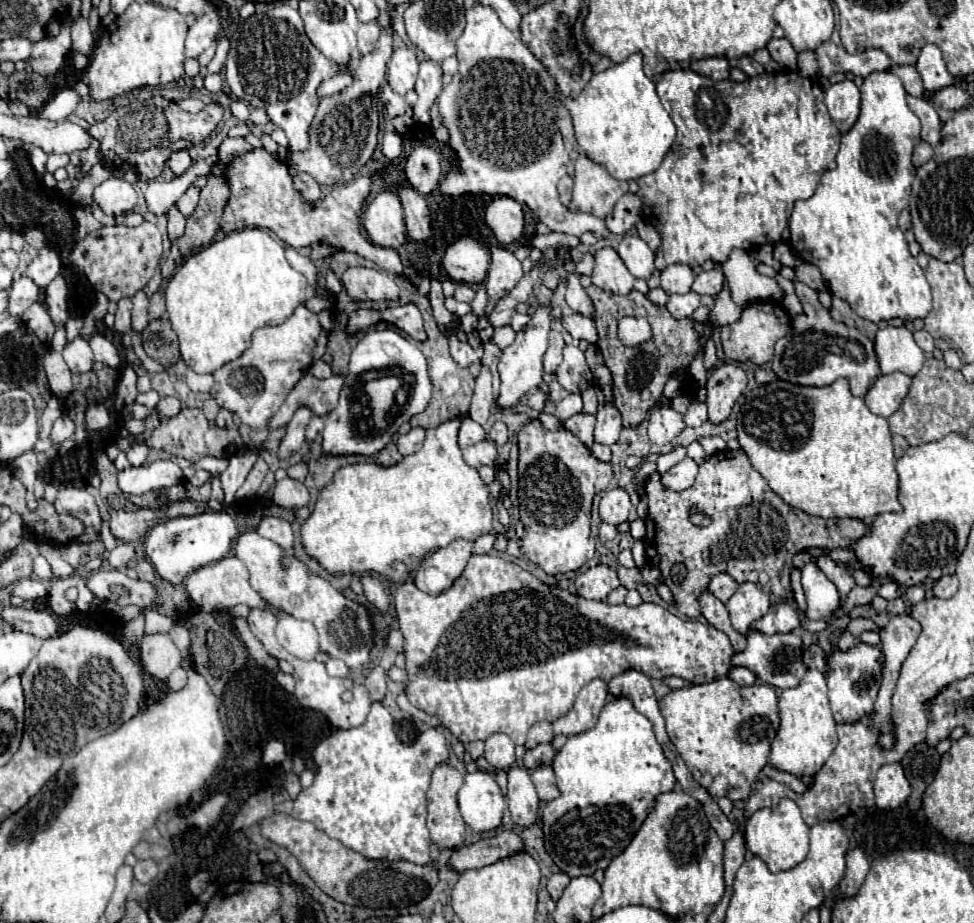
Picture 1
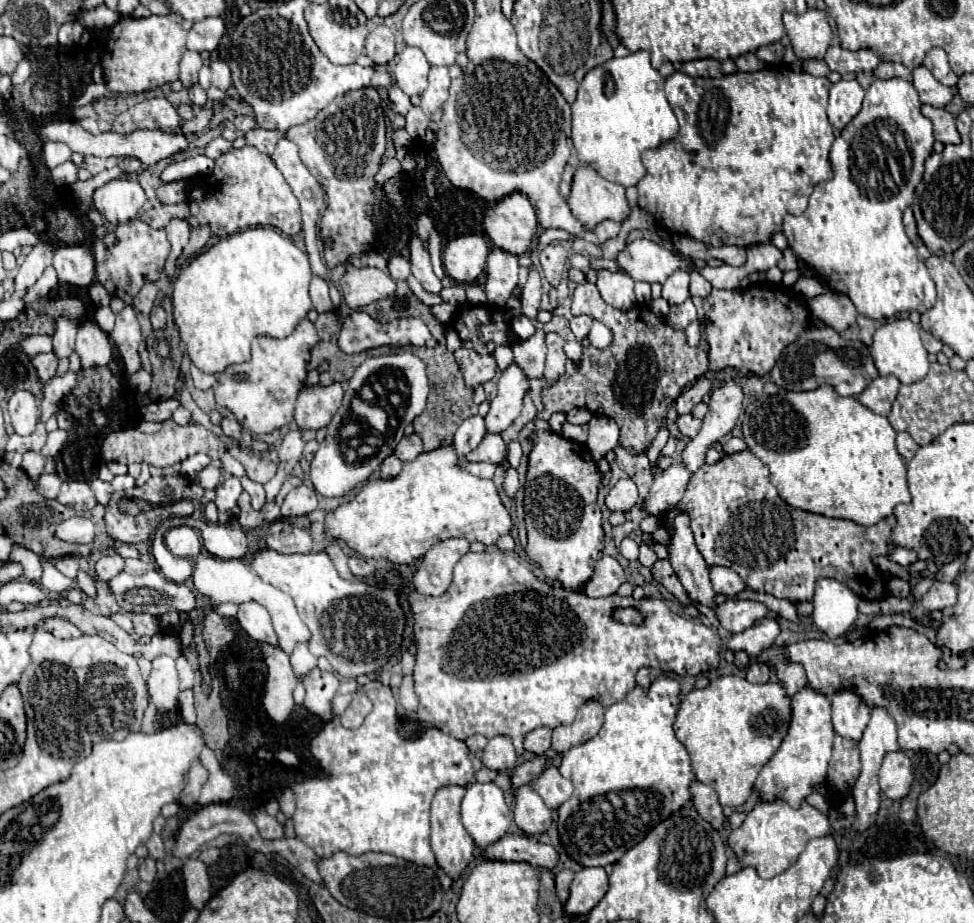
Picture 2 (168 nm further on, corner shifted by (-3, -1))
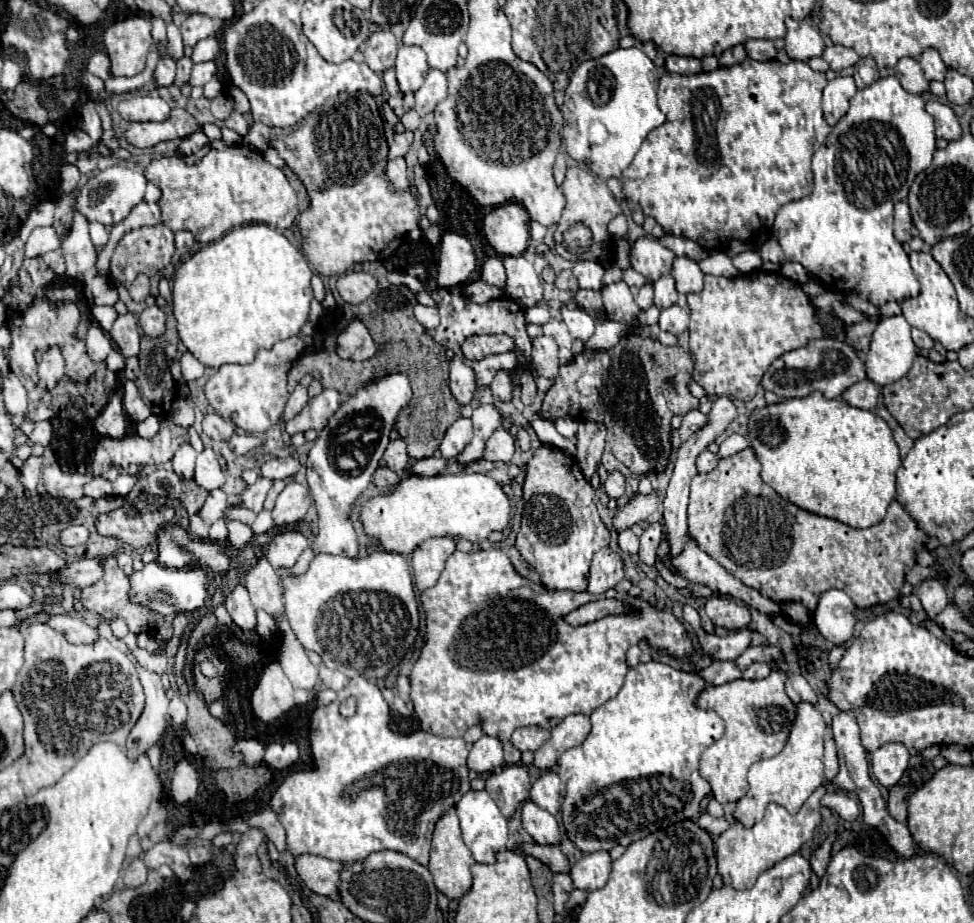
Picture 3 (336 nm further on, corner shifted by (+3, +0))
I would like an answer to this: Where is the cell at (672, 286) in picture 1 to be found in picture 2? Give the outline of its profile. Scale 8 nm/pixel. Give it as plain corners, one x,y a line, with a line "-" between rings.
676,271
672,273
666,283
662,285
662,297
670,303
670,305
680,305
684,303
690,293
688,293
688,281
690,281
690,275
686,271

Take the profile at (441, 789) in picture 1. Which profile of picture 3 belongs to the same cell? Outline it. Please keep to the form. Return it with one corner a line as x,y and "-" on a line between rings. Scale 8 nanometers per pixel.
448,808
440,820
436,822
434,836
432,836
432,850
430,850
430,864
428,870
432,872
434,884
440,892
444,892
450,900
458,900
472,884
470,876
470,866
474,864
472,852
466,848
462,836
460,836
460,826
458,826
458,816
454,808

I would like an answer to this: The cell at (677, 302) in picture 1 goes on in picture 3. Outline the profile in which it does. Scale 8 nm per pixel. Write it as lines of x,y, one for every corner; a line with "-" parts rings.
674,304
660,312
660,330
668,330
678,336
688,328
688,320
690,320
690,312

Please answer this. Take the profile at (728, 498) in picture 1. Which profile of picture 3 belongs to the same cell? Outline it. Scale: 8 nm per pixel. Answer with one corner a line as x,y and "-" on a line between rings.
746,448
730,458
722,458
720,464
708,474
696,474
690,484
688,504
688,528
702,552
718,560
732,576
742,580
746,586
758,590
762,596
782,602
802,602
808,610
816,608
818,596
828,588
844,590
858,608
870,608
898,598
904,584
906,572
916,564
914,552
928,538
916,528
908,512
894,500
882,522
858,530
838,520
818,516
782,500
764,480
760,478
760,462
752,448

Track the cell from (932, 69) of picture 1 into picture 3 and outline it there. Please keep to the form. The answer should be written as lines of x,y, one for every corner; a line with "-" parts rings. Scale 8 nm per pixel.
928,48
924,54
922,54
922,58
920,58
920,66
922,66
922,70
924,70
924,74
926,74
926,78
928,80
944,80
944,76
946,76
946,64
942,62
942,58
940,58
940,54
934,50
934,48

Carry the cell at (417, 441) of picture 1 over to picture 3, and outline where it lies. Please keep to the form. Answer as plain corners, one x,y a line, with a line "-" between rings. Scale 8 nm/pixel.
394,440
388,444
384,452
384,464
396,472
402,472
410,464
410,456
406,452
406,442
404,440

